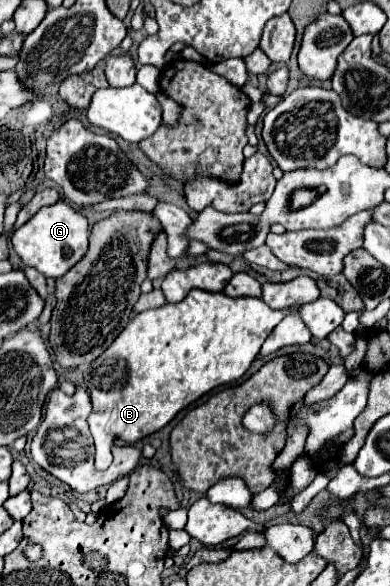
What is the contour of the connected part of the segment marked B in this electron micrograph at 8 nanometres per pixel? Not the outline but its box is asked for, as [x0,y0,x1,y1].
[85,289,345,471]

